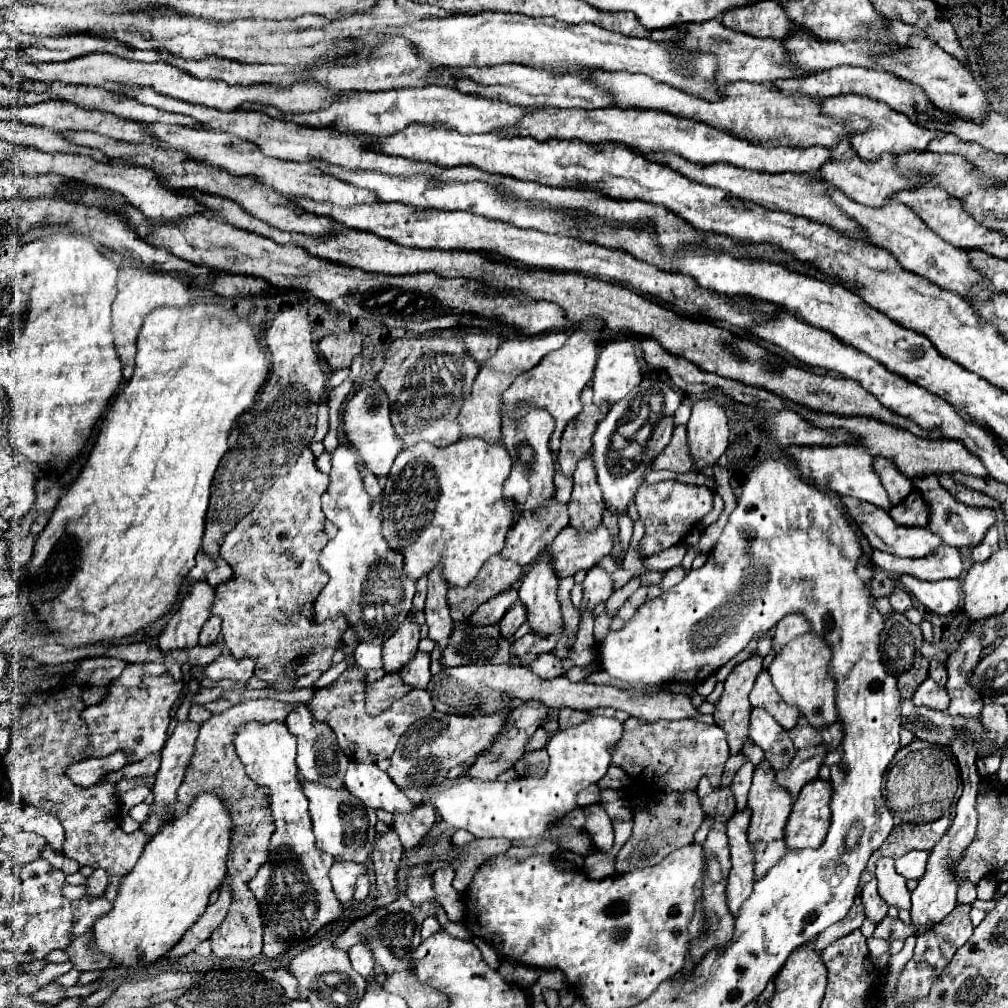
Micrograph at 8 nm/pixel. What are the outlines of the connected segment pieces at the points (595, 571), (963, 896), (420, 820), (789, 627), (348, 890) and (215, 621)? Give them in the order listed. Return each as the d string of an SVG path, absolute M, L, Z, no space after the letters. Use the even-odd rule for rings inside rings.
M601 567L589 569L581 587L583 587L581 611L595 609L599 603L605 603L613 593L613 581L609 575L605 575L605 569Z
M963 881L959 885L959 893L957 893L958 903L971 905L977 899L975 886L971 881Z
M419 805L417 811L407 813L407 815L395 815L395 833L399 835L403 849L405 851L413 851L417 849L425 835L431 831L435 823L435 811L429 805Z
M787 615L785 619L781 619L773 637L775 653L779 653L781 647L795 639L797 635L805 635L805 631L809 631L809 623L801 615Z
M333 863L331 867L331 885L335 895L339 897L341 903L349 903L355 893L357 879L361 875L367 875L369 867L367 865L357 865L357 863Z
M211 617L205 625L203 625L203 631L201 631L201 637L199 637L199 643L205 647L205 645L211 645L219 639L219 633L221 633L221 619L219 617Z

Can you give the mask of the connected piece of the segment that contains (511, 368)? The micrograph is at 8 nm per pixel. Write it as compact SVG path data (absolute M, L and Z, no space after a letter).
M505 341L499 351L485 363L485 367L479 371L471 395L465 399L461 413L459 413L459 425L463 437L479 437L487 443L499 443L501 441L501 395L503 391L515 381L517 373L529 371L535 367L547 353L553 349L559 349L565 341Z

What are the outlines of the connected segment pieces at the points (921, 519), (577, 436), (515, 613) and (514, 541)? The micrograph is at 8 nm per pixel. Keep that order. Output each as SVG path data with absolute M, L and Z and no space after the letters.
M911 491L899 505L889 511L895 523L901 523L905 527L921 527L927 525L927 505L923 497L917 491Z
M585 389L581 393L581 401L583 401L583 411L565 427L563 437L561 437L561 449L559 449L559 469L565 475L573 475L577 459L581 459L581 455L589 455L591 447L593 447L593 433L597 429L597 425L605 419L607 409L605 405L597 407L593 403L593 391Z
M513 603L513 607L509 607L509 611L505 613L505 617L499 621L499 631L501 635L505 635L505 639L511 639L513 633L519 629L519 625L527 619L527 611L521 603Z
M549 499L549 503L541 509L541 515L527 513L515 521L507 533L501 557L515 561L519 567L533 563L533 559L537 559L541 553L541 547L551 545L551 541L563 527L567 527L567 523L567 505L559 503L557 499Z

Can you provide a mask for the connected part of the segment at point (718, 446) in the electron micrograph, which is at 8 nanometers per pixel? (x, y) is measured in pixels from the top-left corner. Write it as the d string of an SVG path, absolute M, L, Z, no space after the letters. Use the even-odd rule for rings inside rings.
M703 399L693 405L687 423L687 445L693 457L693 471L713 467L729 445L729 427L723 407L715 401Z

